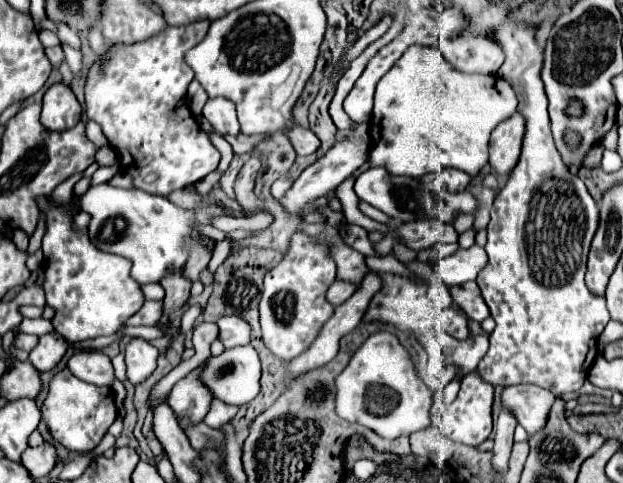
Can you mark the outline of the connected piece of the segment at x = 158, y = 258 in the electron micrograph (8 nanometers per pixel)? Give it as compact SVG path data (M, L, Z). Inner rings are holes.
M110 184L90 186L88 192L80 198L80 208L92 214L92 220L88 224L90 240L104 252L112 252L112 254L120 254L128 258L132 262L130 274L140 284L160 282L164 276L170 276L172 272L182 272L190 258L190 252L186 246L188 240L194 240L196 244L204 246L210 254L214 254L216 242L208 238L206 234L202 234L198 230L198 224L212 226L214 218L242 216L240 210L234 210L230 206L216 204L216 202L188 210L170 202L166 196L152 196L136 188L124 190Z

